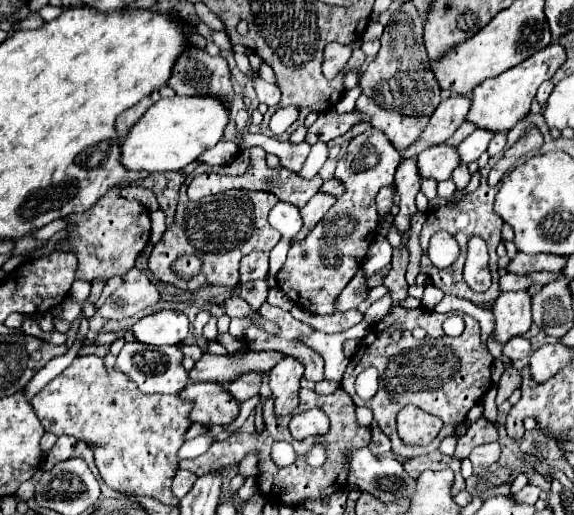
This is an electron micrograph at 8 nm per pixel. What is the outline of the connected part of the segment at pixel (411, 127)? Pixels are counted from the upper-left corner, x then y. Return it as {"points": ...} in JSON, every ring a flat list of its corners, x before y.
{"points":[[365,95,359,97,357,109,369,113,371,115,371,125,375,129,383,131,389,137,389,141,393,143,393,147,397,147,399,151,413,145,417,141,417,137,421,135,421,131,429,123,429,117,405,117,405,115,395,113,395,111,385,111,385,109,377,107]]}

